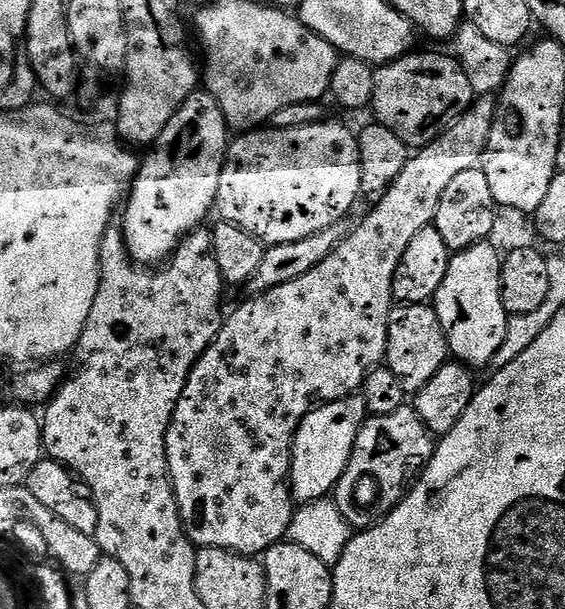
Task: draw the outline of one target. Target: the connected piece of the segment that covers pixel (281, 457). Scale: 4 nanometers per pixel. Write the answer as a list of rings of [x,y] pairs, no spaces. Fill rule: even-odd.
[[[479,96],[476,97],[475,101],[472,102],[470,108],[466,110],[453,125],[446,130],[441,136],[437,136],[428,146],[420,146],[408,157],[405,168],[401,168],[401,176],[397,176],[397,180],[393,180],[393,184],[383,194],[378,195],[375,207],[360,220],[356,226],[352,225],[347,231],[345,240],[341,240],[341,244],[337,244],[337,248],[333,248],[333,252],[329,252],[329,256],[325,256],[325,260],[321,260],[321,264],[317,264],[317,268],[311,269],[310,272],[305,272],[305,276],[297,276],[297,280],[289,280],[289,284],[281,284],[281,288],[273,288],[269,292],[264,294],[254,295],[250,300],[252,302],[243,302],[235,311],[226,315],[221,332],[217,336],[217,340],[213,340],[213,344],[209,344],[209,348],[200,356],[197,360],[197,364],[193,368],[193,372],[189,376],[189,380],[185,384],[185,392],[181,392],[181,400],[177,400],[177,408],[173,412],[173,420],[169,424],[169,432],[167,433],[167,471],[171,477],[171,487],[175,493],[175,499],[177,500],[177,508],[179,509],[179,515],[183,521],[183,528],[187,531],[187,535],[191,538],[191,541],[195,543],[196,547],[202,548],[208,546],[209,548],[221,548],[222,550],[230,550],[233,554],[245,554],[248,556],[262,556],[270,546],[276,546],[278,542],[284,541],[288,537],[287,529],[290,527],[291,518],[294,516],[297,509],[297,503],[294,498],[291,497],[291,449],[295,443],[295,433],[299,427],[299,422],[305,417],[311,410],[314,410],[316,406],[323,406],[327,402],[336,402],[342,398],[350,398],[362,387],[363,382],[366,380],[367,375],[375,369],[376,366],[384,365],[387,356],[387,341],[389,340],[389,316],[393,309],[393,303],[395,297],[393,296],[393,276],[397,272],[397,264],[401,264],[401,256],[405,256],[405,248],[409,248],[409,243],[412,242],[413,236],[417,236],[417,232],[421,232],[421,228],[432,225],[437,216],[437,204],[441,204],[441,195],[444,194],[445,188],[449,188],[449,184],[454,180],[461,172],[469,172],[470,170],[476,169],[482,163],[483,153],[485,148],[489,144],[489,132],[491,131],[491,125],[495,119],[495,108],[497,102],[494,97],[491,96]]]

